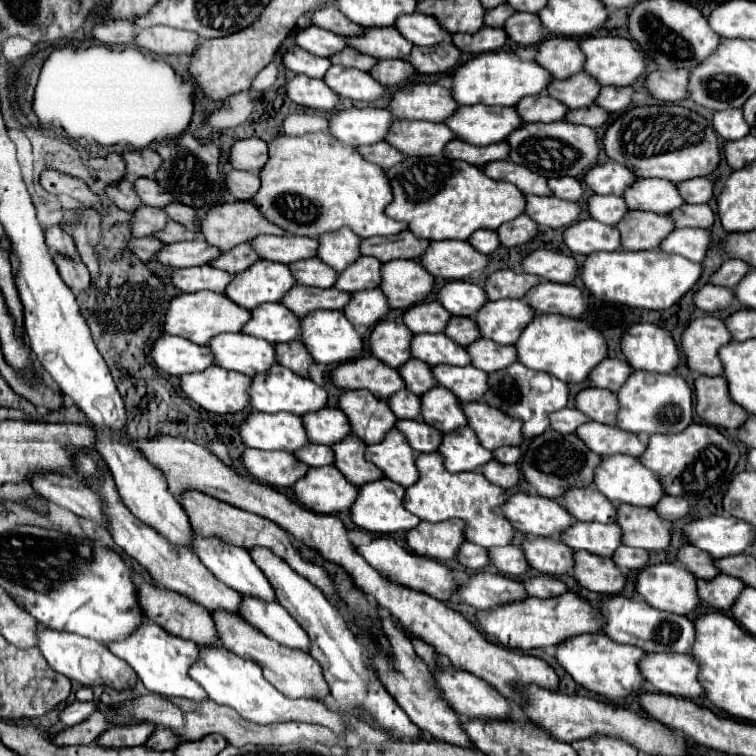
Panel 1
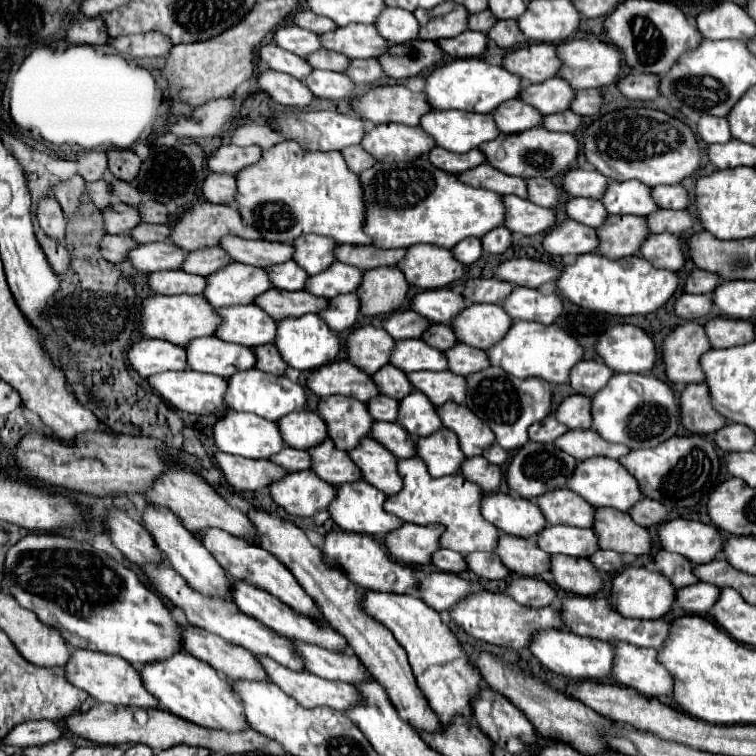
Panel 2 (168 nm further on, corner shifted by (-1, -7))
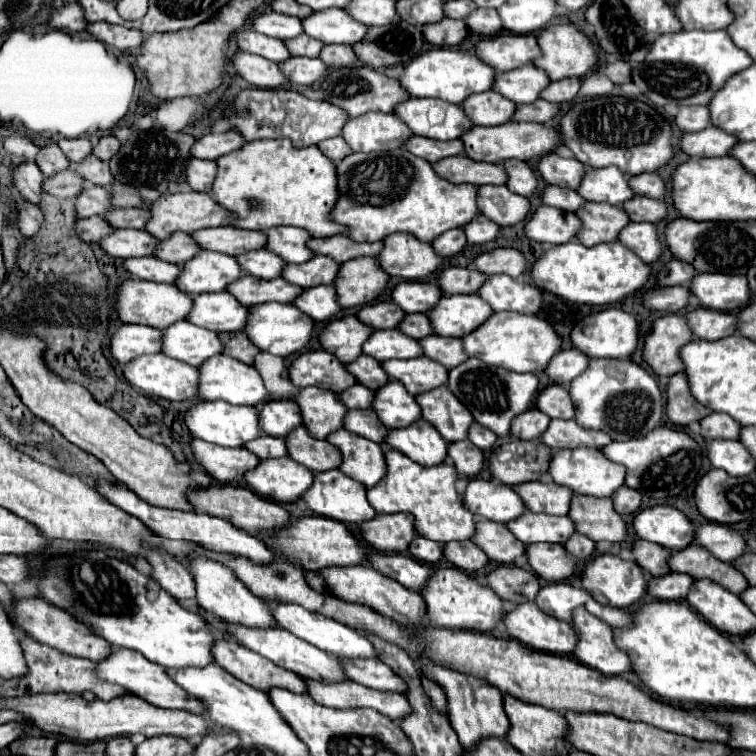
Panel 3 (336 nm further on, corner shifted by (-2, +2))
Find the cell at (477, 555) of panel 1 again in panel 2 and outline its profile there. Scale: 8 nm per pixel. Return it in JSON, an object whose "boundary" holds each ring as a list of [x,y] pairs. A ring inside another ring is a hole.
{"boundary":[[[439,549],[437,553],[433,553],[433,565],[447,573],[463,573],[469,569],[465,567],[465,555],[451,549]]]}

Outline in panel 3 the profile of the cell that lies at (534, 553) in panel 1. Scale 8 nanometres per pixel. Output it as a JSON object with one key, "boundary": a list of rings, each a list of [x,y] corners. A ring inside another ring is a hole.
{"boundary":[[[476,520],[476,530],[472,536],[474,544],[484,550],[484,554],[498,564],[512,564],[516,558],[524,556],[524,544],[514,538],[514,534],[490,520]]]}

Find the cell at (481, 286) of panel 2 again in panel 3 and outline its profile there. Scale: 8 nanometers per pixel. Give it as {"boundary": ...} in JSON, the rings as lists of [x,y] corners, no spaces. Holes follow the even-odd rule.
{"boundary":[[[452,266],[440,272],[438,286],[444,294],[474,294],[484,280],[486,276],[476,268]]]}

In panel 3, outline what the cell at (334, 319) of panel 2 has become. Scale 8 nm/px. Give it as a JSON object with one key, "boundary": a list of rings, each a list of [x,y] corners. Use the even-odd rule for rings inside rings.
{"boundary":[[[318,286],[318,288],[306,288],[302,290],[302,296],[298,296],[296,302],[292,302],[300,312],[306,312],[316,322],[330,320],[336,312],[340,312],[340,306],[336,302],[334,286]]]}

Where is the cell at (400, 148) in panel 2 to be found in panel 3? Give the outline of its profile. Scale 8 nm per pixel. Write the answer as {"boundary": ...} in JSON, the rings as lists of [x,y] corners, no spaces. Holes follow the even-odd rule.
{"boundary":[[[368,112],[358,118],[348,118],[342,134],[352,152],[374,152],[374,150],[392,150],[392,142],[406,142],[412,132],[392,114]]]}

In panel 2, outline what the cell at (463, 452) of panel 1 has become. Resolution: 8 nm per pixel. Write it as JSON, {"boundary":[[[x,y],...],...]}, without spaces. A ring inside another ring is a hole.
{"boundary":[[[441,429],[429,437],[417,439],[417,457],[425,461],[433,477],[459,473],[463,461],[467,459],[451,429]]]}

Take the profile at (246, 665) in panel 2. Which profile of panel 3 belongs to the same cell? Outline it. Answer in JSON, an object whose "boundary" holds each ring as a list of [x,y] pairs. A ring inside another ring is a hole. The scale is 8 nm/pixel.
{"boundary":[[[216,640],[214,644],[214,660],[218,666],[228,670],[238,680],[258,688],[286,688],[294,694],[306,694],[306,680],[298,674],[276,666],[268,658],[248,650],[246,646],[234,640]]]}

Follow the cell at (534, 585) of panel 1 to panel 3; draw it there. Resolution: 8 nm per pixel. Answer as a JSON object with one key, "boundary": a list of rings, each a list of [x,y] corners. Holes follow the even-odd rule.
{"boundary":[[[498,566],[486,574],[486,586],[492,588],[502,600],[512,604],[532,602],[540,590],[538,576],[518,566]]]}

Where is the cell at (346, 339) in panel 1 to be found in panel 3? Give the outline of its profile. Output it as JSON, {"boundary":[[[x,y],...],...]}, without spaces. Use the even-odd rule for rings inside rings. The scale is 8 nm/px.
{"boundary":[[[266,302],[266,304],[250,306],[250,312],[252,312],[250,324],[246,324],[242,332],[246,332],[246,336],[250,336],[250,342],[254,342],[254,346],[260,348],[262,352],[288,358],[290,354],[298,354],[308,346],[308,340],[314,328],[314,320],[306,316],[304,312],[300,312],[298,308],[294,308],[294,304]]]}

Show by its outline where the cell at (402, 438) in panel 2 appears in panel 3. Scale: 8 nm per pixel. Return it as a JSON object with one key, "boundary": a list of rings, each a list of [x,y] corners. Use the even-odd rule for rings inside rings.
{"boundary":[[[348,410],[346,412],[346,430],[358,434],[358,436],[366,436],[372,442],[382,442],[386,436],[386,428],[382,426],[382,422],[378,420],[374,410]]]}

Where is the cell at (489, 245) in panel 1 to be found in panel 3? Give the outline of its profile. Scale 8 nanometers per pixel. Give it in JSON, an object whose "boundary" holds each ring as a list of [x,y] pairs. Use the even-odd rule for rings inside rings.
{"boundary":[[[454,228],[450,232],[444,232],[442,236],[438,236],[438,240],[432,240],[430,244],[436,250],[436,254],[444,258],[444,256],[452,256],[460,252],[466,246],[466,236],[462,228]]]}

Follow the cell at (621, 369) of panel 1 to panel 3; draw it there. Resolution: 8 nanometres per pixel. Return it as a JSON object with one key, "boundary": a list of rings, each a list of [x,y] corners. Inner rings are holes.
{"boundary":[[[570,348],[570,350],[558,352],[558,356],[554,356],[554,360],[550,360],[550,364],[546,366],[544,372],[550,378],[550,382],[566,386],[586,370],[586,364],[588,364],[588,356],[584,356],[576,348]]]}

